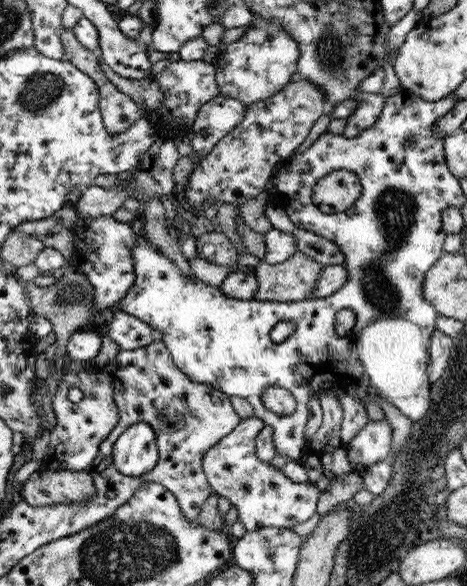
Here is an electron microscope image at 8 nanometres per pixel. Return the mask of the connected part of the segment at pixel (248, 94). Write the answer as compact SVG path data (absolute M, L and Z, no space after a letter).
M255 17L242 37L227 46L216 64L216 80L222 96L241 100L246 107L279 94L298 75L299 44L278 19Z

